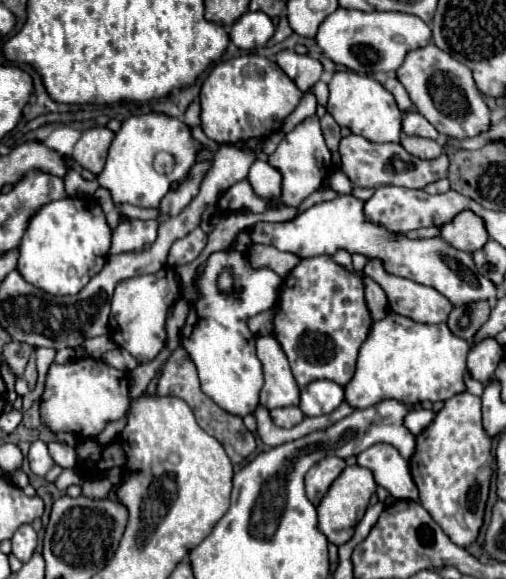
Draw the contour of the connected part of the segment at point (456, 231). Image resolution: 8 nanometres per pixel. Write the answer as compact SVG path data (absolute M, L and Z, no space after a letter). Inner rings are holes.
M461 212L459 216L455 216L451 224L445 224L441 228L439 236L453 248L465 250L469 254L489 242L487 230L483 228L483 220L479 220L479 216L471 216L471 212Z

